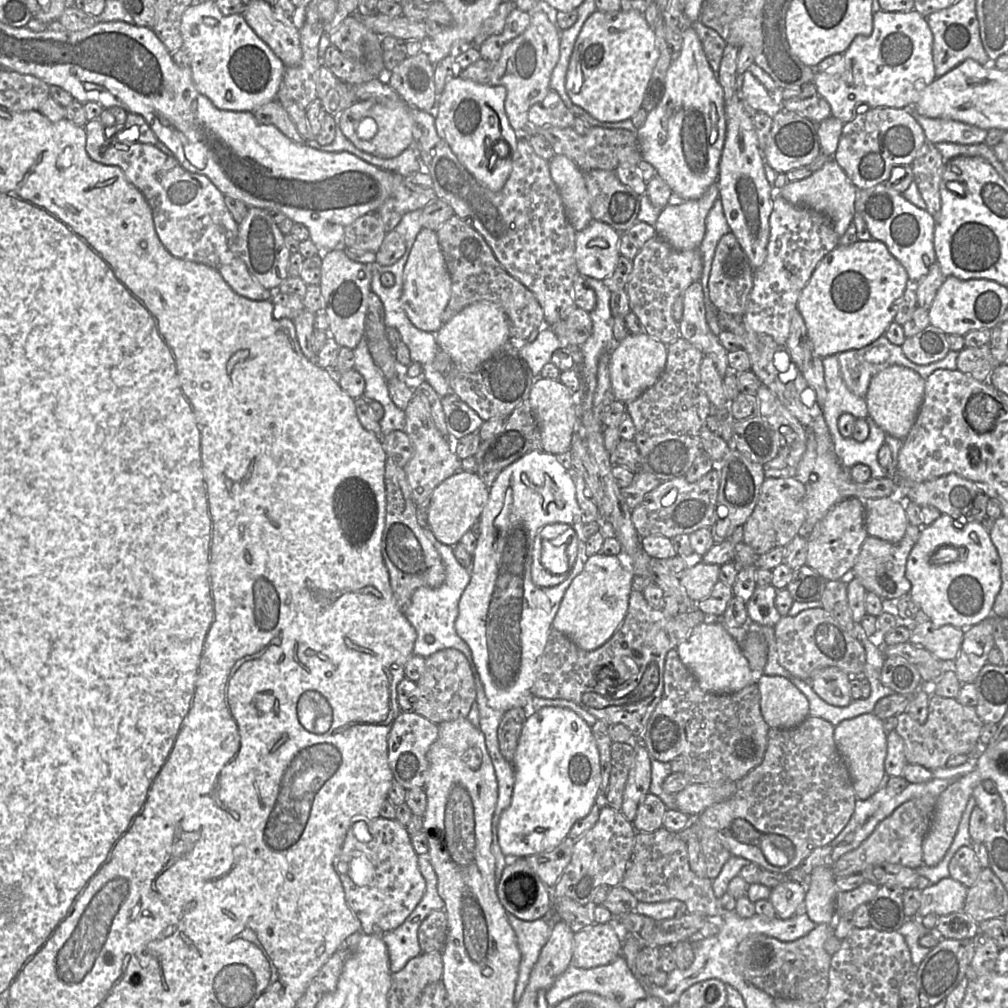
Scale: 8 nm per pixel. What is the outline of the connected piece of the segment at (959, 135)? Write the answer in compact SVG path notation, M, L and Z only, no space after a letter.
M910 108L913 117L922 127L926 140L933 144L954 143L960 145L982 144L988 131L962 122L949 119L932 119L918 114Z

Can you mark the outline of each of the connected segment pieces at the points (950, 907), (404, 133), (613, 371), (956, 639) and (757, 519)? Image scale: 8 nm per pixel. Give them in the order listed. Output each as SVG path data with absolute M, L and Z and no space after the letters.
M951 877L921 891L920 907L914 918L921 919L928 914L944 916L963 911L968 888Z
M376 100L357 102L339 115L344 136L353 145L371 155L390 159L400 155L413 142L413 120L406 108L389 108Z
M646 333L630 334L619 342L609 361L611 387L616 400L628 404L651 387L662 374L667 361L667 345Z
M919 618L919 623L911 630L909 642L929 651L947 666L957 658L965 630L952 625L936 627L927 618Z
M795 477L765 478L754 511L743 525L743 543L758 555L789 544L798 535L806 519L804 497L805 487Z

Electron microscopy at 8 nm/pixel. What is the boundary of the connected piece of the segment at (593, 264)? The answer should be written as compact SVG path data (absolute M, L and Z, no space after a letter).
M592 220L575 235L575 261L580 275L603 280L616 267L620 233L608 224Z

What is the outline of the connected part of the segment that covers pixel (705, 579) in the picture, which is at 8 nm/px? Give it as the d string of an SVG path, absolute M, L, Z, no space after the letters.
M699 561L696 565L689 565L679 575L680 584L693 602L698 603L710 595L719 581L719 568L719 565Z

